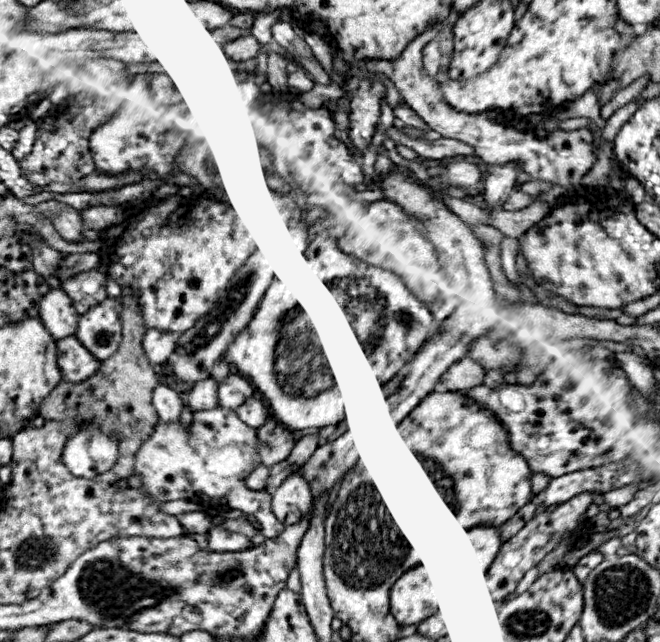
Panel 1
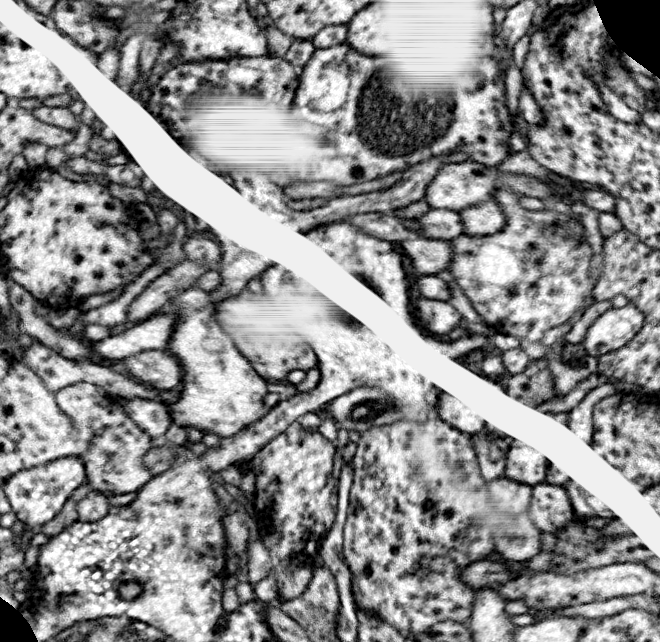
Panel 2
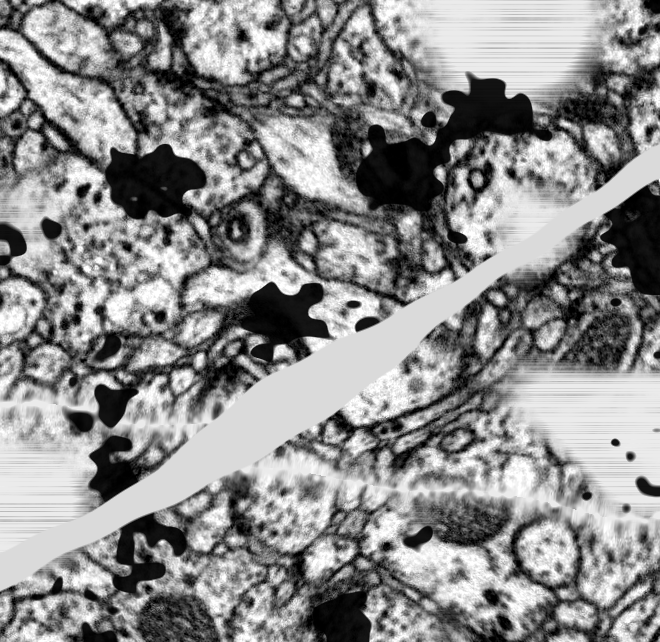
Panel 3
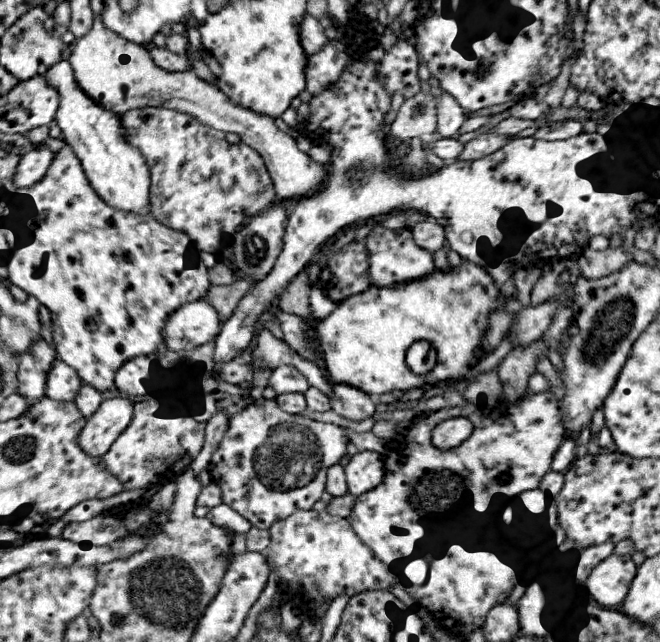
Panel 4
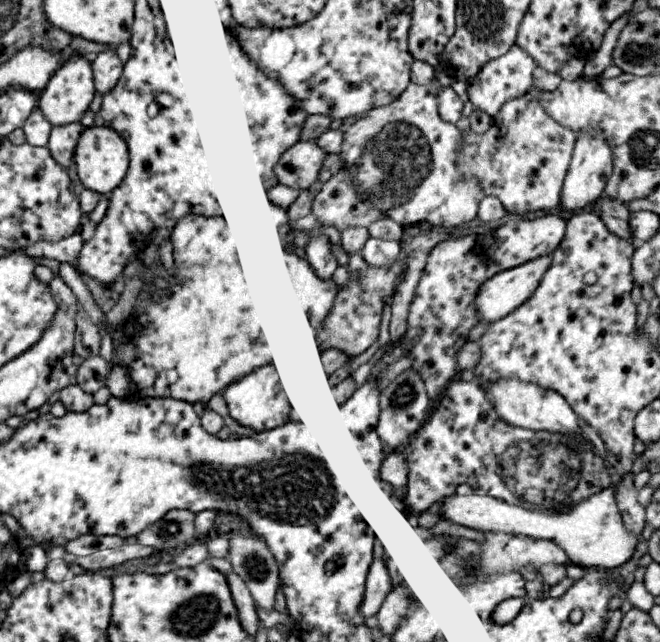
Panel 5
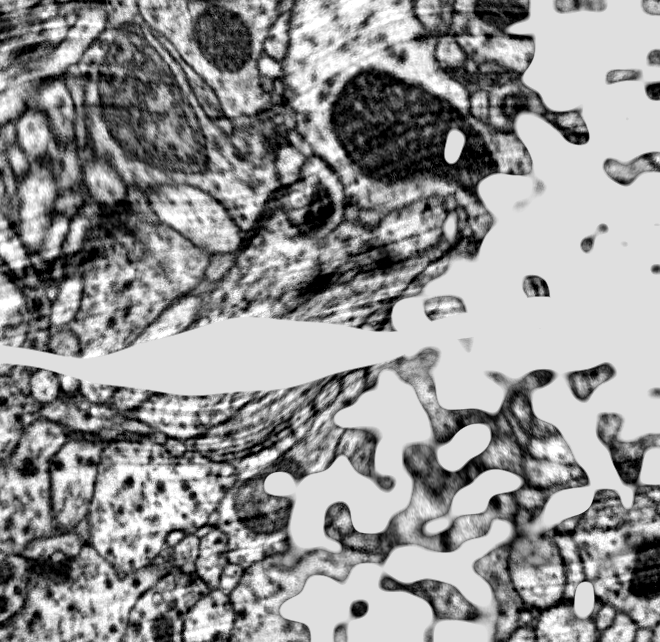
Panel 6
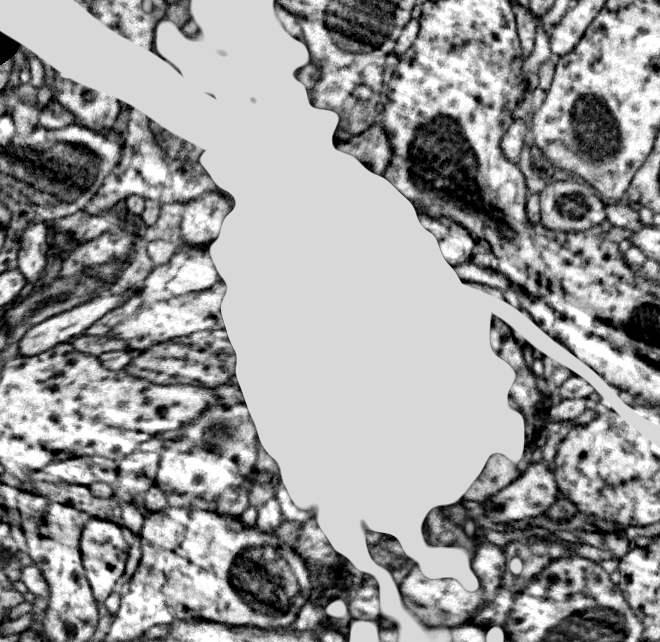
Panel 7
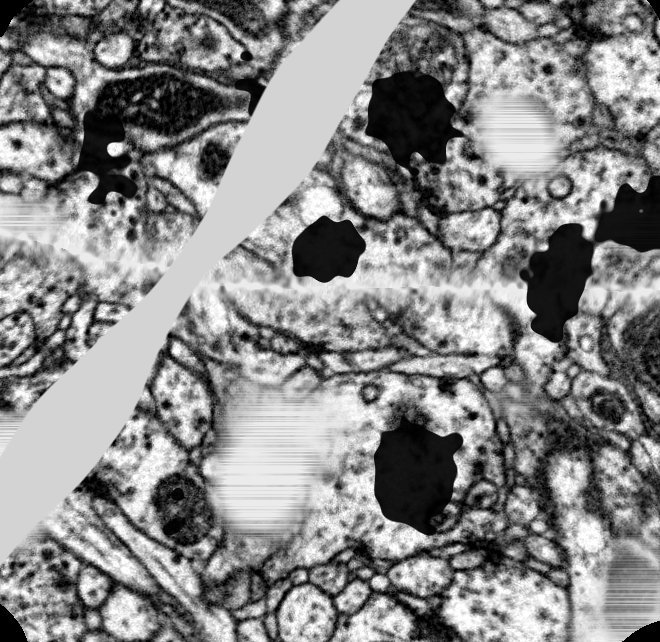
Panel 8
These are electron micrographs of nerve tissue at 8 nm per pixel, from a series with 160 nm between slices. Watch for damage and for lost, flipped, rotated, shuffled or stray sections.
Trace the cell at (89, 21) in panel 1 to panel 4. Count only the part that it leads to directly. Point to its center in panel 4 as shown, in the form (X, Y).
(117, 75)

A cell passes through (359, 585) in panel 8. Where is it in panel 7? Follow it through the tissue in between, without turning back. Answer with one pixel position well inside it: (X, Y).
(486, 567)

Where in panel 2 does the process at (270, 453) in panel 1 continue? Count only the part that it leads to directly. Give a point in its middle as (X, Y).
(430, 257)

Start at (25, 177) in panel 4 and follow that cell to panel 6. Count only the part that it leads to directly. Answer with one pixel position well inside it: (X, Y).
(34, 134)

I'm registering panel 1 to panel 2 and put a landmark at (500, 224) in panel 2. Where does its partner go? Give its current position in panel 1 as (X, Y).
(258, 488)

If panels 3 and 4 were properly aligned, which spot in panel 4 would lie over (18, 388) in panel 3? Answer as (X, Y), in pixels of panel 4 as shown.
(48, 410)

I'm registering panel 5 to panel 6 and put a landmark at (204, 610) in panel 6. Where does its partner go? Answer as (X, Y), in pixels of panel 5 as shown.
(444, 36)

